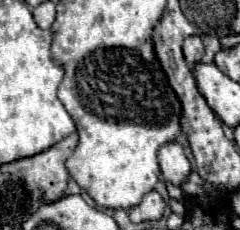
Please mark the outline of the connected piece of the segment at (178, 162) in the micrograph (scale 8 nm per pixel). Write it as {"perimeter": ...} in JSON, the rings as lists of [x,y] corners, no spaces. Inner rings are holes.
{"perimeter":[[[178,142],[162,146],[158,152],[158,162],[160,162],[160,170],[162,170],[164,180],[174,186],[182,186],[192,172],[192,164],[186,158],[184,148]]]}

